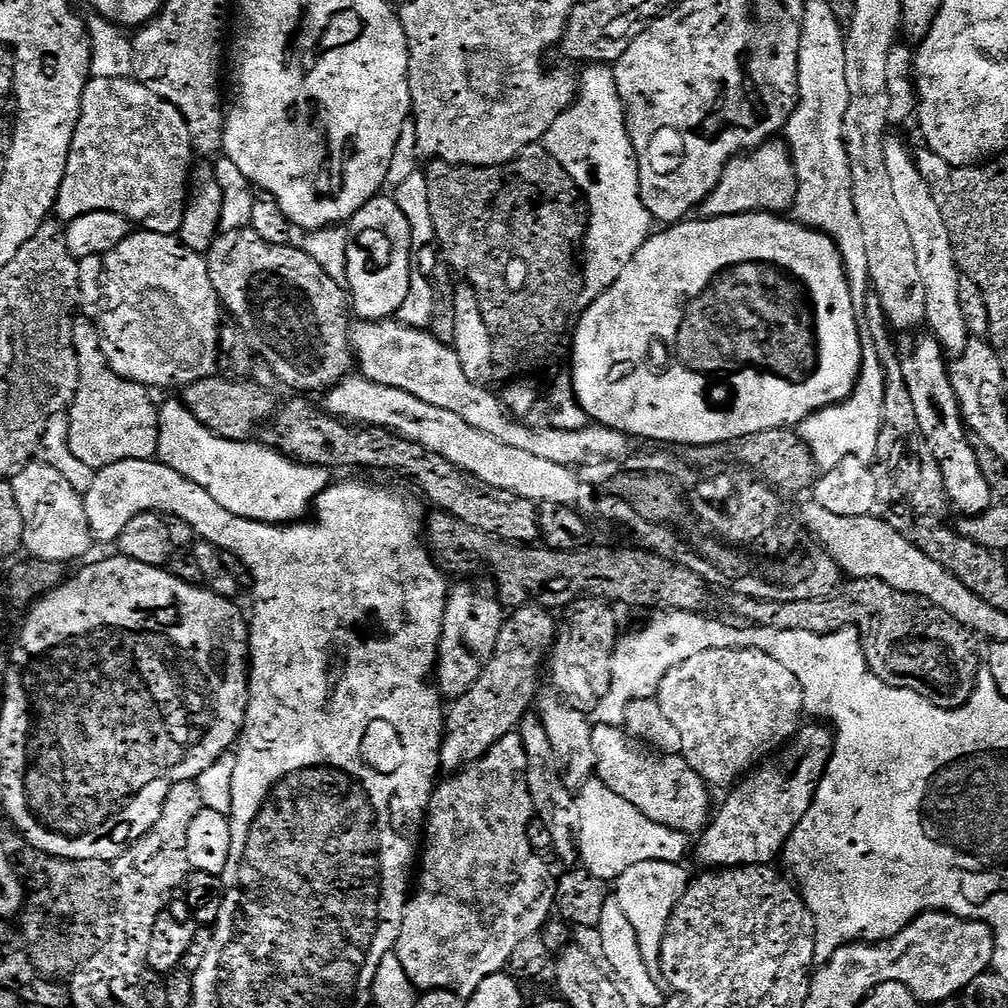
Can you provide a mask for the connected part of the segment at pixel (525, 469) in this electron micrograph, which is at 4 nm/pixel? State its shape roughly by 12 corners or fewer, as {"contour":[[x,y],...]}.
{"contour":[[350,374],[325,411],[388,429],[498,490],[580,506],[573,469]]}

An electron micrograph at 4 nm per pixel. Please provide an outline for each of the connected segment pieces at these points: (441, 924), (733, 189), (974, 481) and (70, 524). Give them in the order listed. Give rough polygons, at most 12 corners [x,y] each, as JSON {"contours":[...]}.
{"contours":[[[524,747],[433,787],[394,955],[472,996],[548,923]],[[773,138],[734,157],[701,217],[784,214],[798,190],[792,153]],[[940,342],[903,357],[944,495],[964,516],[993,507]],[[29,462],[11,477],[33,560],[80,560],[94,544],[84,497]]]}

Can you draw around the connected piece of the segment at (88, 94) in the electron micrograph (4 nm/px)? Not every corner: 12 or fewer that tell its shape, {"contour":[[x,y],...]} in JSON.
{"contour":[[91,78],[55,215],[176,236],[194,153],[174,105]]}

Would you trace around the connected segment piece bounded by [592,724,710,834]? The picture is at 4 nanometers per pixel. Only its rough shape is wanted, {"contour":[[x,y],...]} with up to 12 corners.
{"contour":[[623,727],[592,729],[595,779],[650,822],[710,819],[709,785],[683,756]]}

